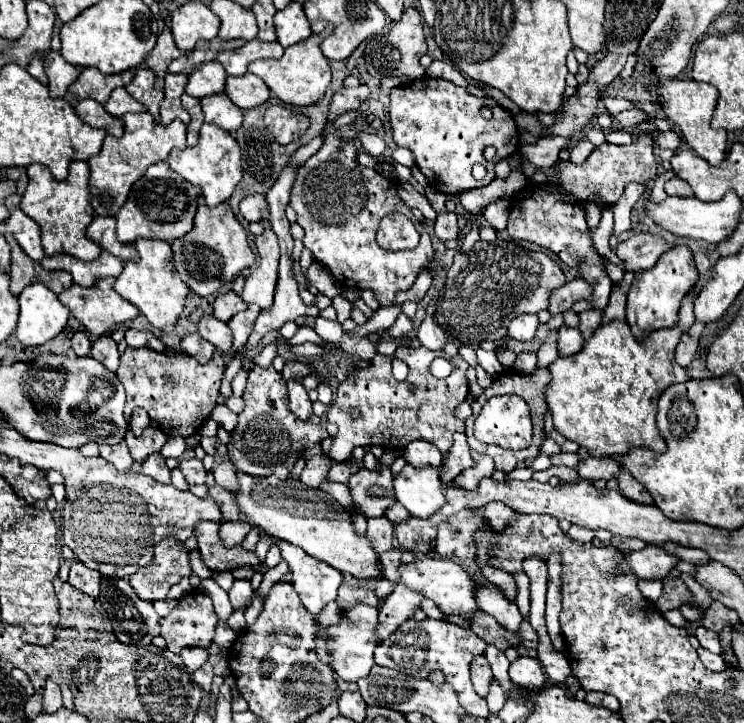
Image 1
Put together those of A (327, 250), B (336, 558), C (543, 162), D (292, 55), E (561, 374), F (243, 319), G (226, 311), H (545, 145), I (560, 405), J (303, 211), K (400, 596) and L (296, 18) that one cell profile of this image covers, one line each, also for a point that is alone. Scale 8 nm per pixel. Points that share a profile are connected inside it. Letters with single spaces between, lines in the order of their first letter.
A J
B
C H
D
E I
F
G
K
L

